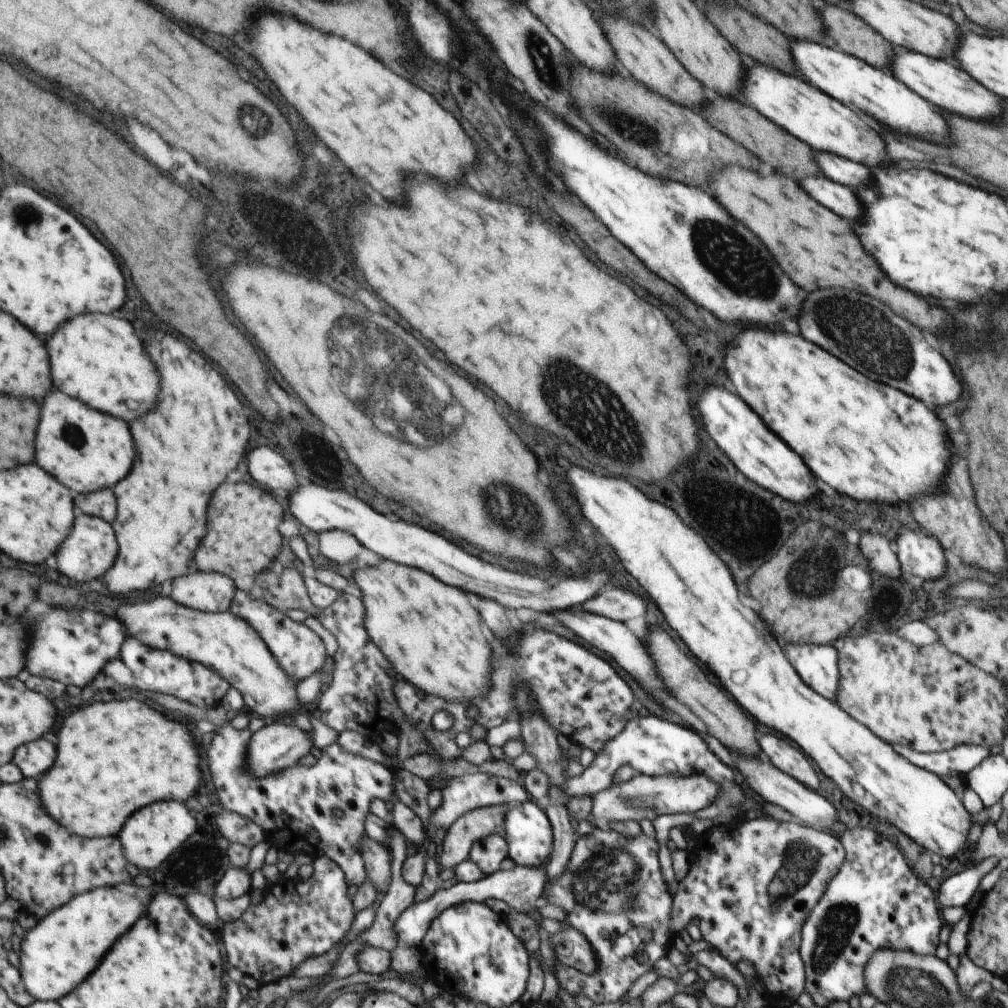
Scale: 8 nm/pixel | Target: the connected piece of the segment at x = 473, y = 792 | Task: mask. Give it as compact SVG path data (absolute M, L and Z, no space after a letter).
M485 773L467 774L464 776L450 777L446 785L440 790L441 804L433 808L431 820L427 826L427 837L432 846L442 844L446 830L465 812L491 805L510 805L522 803L529 799L524 788L515 781L500 776L487 775Z

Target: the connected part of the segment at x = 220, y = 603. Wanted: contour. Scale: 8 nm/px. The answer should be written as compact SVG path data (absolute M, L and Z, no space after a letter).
M201 570L176 578L172 590L173 600L206 613L229 611L238 591L233 577Z

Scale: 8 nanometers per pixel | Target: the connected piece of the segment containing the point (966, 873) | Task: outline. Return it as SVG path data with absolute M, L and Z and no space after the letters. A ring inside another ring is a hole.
M987 857L981 863L946 878L940 885L938 899L943 907L966 907L979 886L979 880L997 866L997 857Z

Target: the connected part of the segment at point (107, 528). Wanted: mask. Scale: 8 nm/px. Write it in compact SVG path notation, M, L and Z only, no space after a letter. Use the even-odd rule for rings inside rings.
M78 512L71 536L65 539L60 551L55 555L57 566L63 574L67 574L73 580L91 582L109 572L109 568L113 568L119 556L119 546L115 530L109 522L105 522L101 517L87 516L83 512Z

